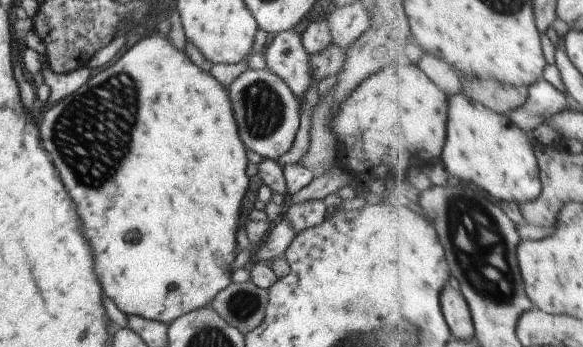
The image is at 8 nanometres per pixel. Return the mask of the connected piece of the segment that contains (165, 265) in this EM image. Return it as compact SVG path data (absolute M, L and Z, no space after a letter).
M153 33L142 37L134 45L124 51L124 54L114 62L114 65L102 69L93 77L90 77L84 85L80 85L76 91L57 101L40 119L40 141L46 153L50 155L60 181L64 183L64 189L68 191L70 199L74 201L78 215L82 217L86 225L86 235L90 237L90 245L94 245L94 263L98 281L110 297L110 301L116 305L118 311L126 315L138 315L150 321L170 324L194 309L202 309L210 305L214 295L222 291L230 282L230 263L236 255L236 232L238 231L238 219L240 219L240 203L244 199L244 193L248 189L248 175L246 175L246 150L242 143L238 143L236 137L236 123L230 113L230 99L228 89L220 85L208 71L204 71L194 65L184 51L174 49L165 36Z

